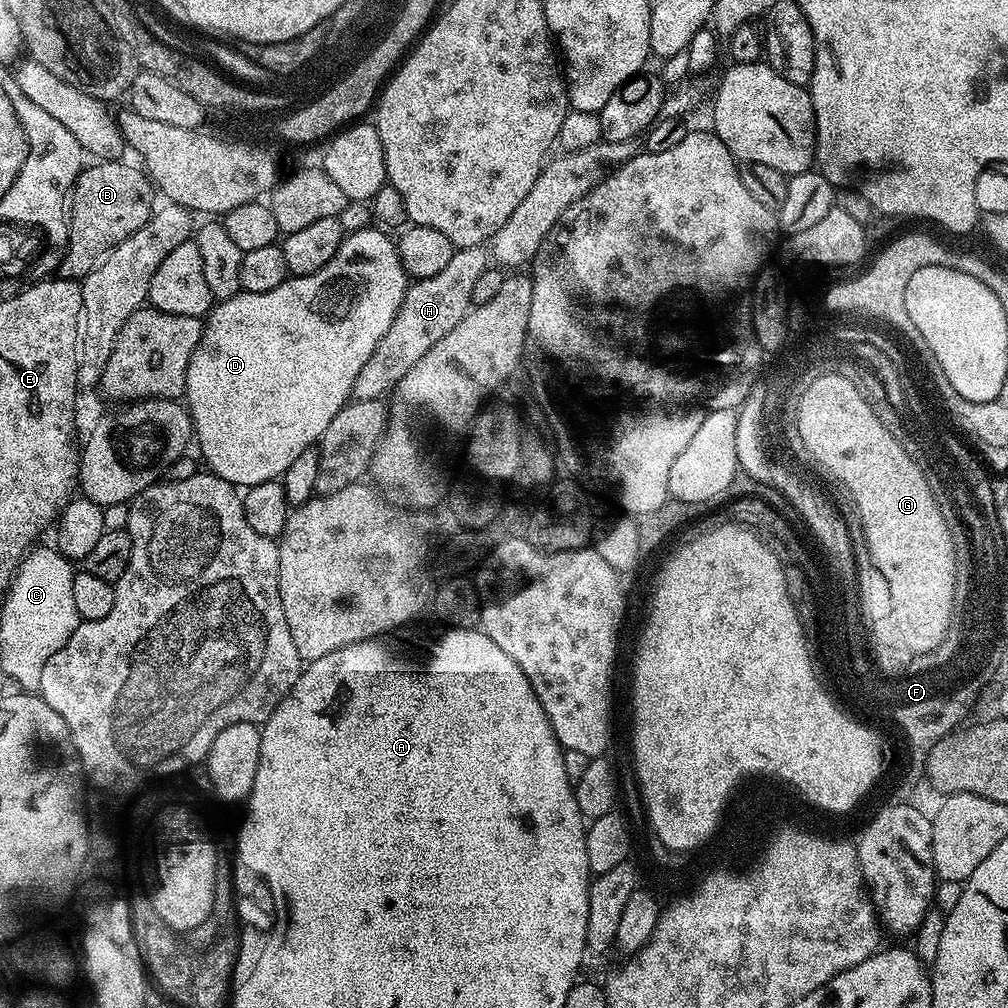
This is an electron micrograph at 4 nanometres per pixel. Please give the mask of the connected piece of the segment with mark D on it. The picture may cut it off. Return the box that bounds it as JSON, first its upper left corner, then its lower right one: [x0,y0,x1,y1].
[184,226,410,490]

